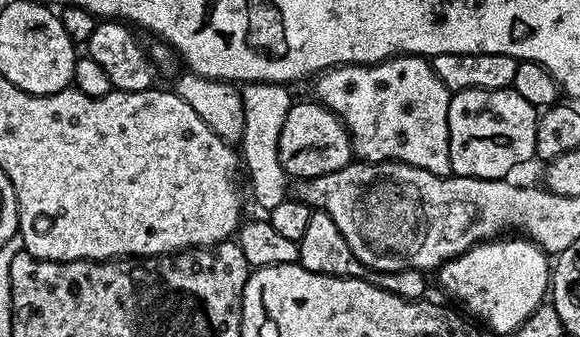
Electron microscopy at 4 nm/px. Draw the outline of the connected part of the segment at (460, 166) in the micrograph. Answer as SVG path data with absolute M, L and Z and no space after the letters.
M511 87L469 89L453 94L448 107L451 174L500 181L511 176L517 165L536 157L536 127L539 110Z

